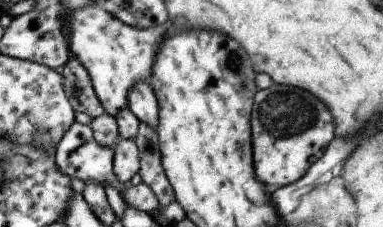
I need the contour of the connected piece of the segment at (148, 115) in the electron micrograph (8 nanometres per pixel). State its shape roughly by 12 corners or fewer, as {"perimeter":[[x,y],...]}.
{"perimeter":[[149,81],[129,93],[128,109],[156,130],[157,97]]}

